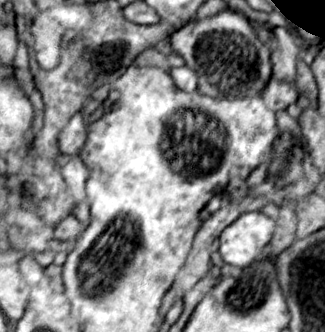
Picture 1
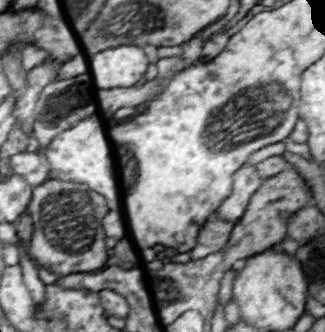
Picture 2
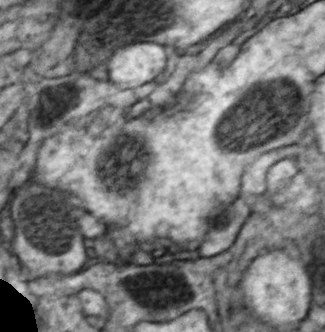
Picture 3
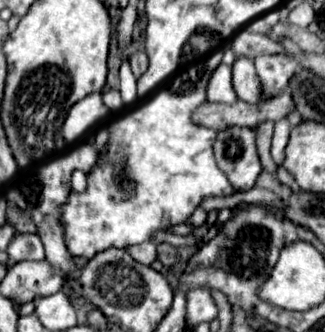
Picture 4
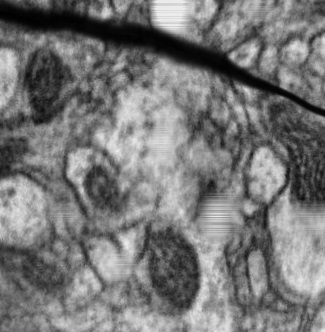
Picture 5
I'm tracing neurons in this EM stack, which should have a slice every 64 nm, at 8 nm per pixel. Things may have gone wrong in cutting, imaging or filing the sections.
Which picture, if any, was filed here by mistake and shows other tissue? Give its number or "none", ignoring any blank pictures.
none

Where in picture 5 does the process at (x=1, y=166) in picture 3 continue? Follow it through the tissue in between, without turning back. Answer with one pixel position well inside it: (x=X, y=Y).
(x=234, y=20)

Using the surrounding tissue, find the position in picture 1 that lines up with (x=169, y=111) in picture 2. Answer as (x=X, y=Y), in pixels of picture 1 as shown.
(x=178, y=224)

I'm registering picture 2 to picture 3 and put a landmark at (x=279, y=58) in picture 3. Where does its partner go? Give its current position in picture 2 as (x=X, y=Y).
(x=265, y=54)

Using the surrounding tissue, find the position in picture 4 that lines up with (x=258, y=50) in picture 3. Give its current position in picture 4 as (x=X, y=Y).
(x=156, y=27)

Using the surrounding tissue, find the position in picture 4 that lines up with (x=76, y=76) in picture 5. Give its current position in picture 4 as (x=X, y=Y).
(x=222, y=249)

